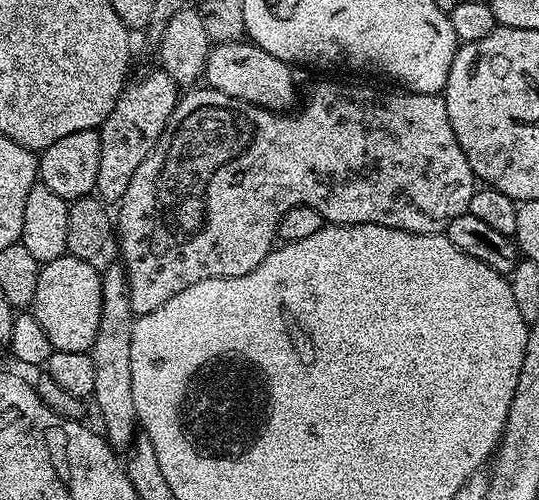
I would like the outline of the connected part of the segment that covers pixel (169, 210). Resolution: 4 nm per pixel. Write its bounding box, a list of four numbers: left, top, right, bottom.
[114,83,478,317]

